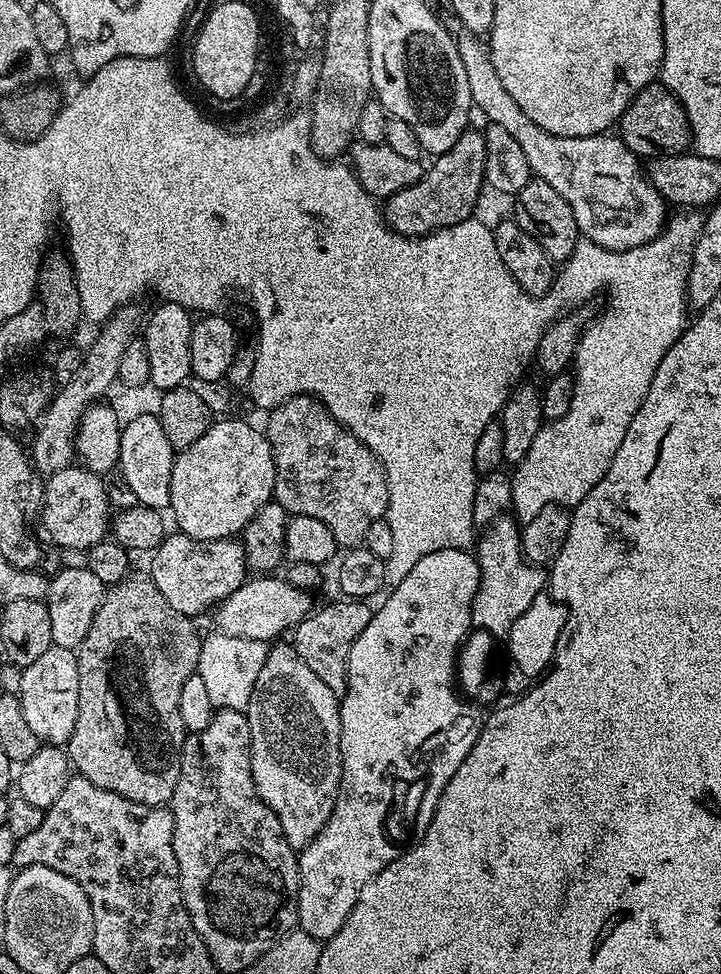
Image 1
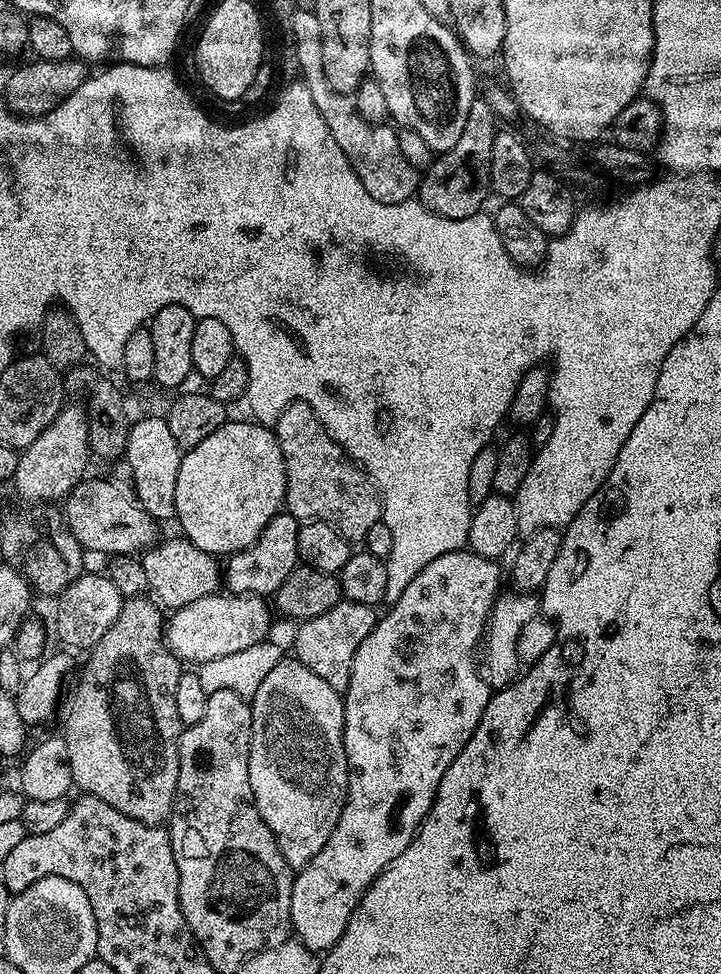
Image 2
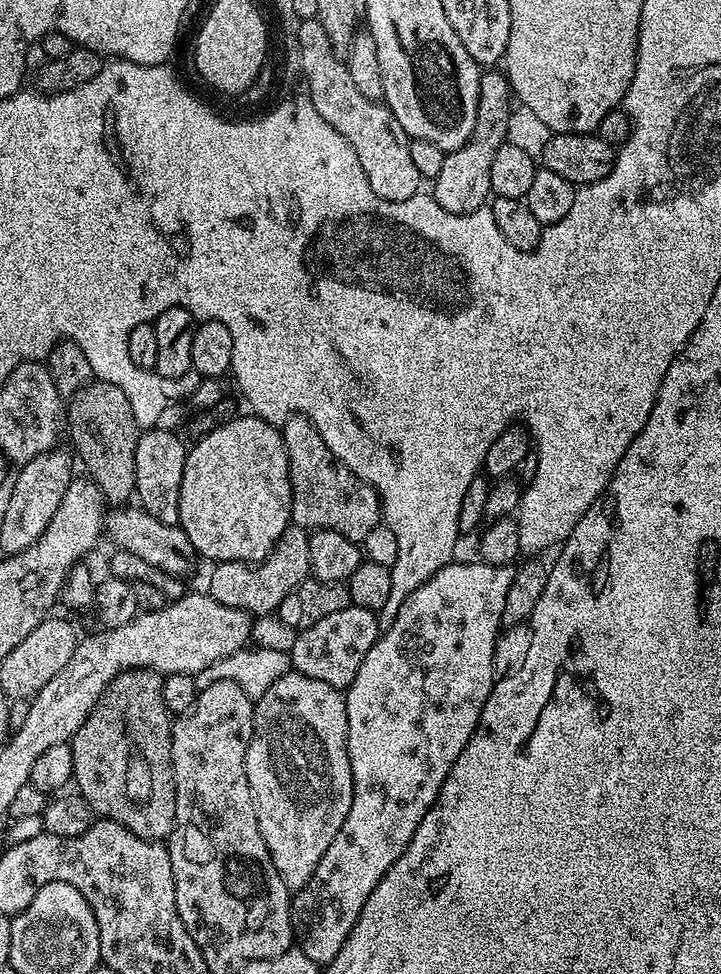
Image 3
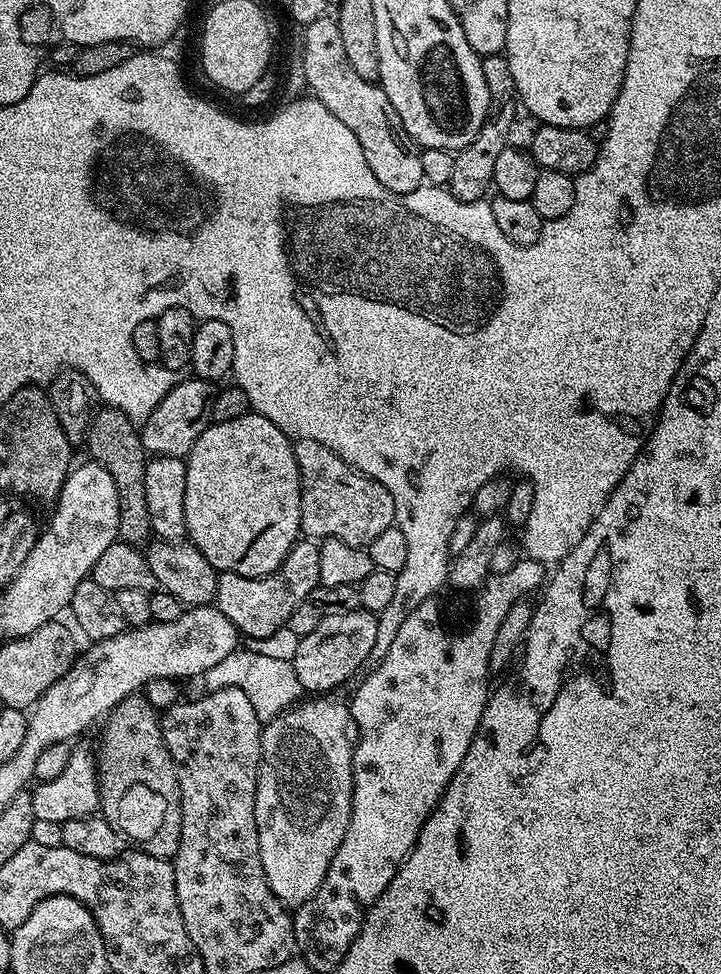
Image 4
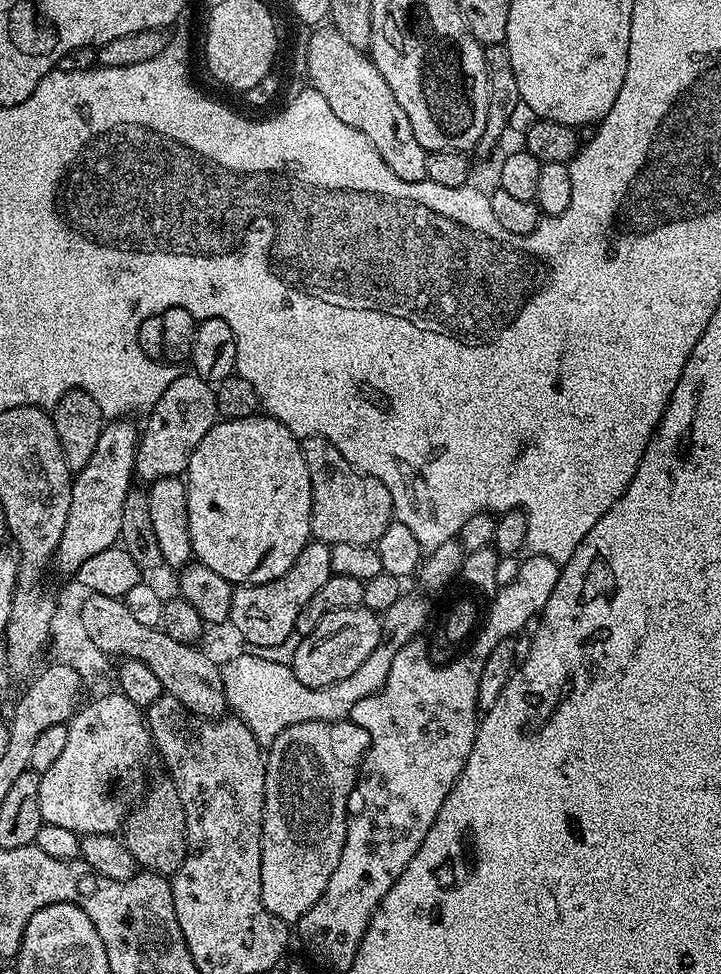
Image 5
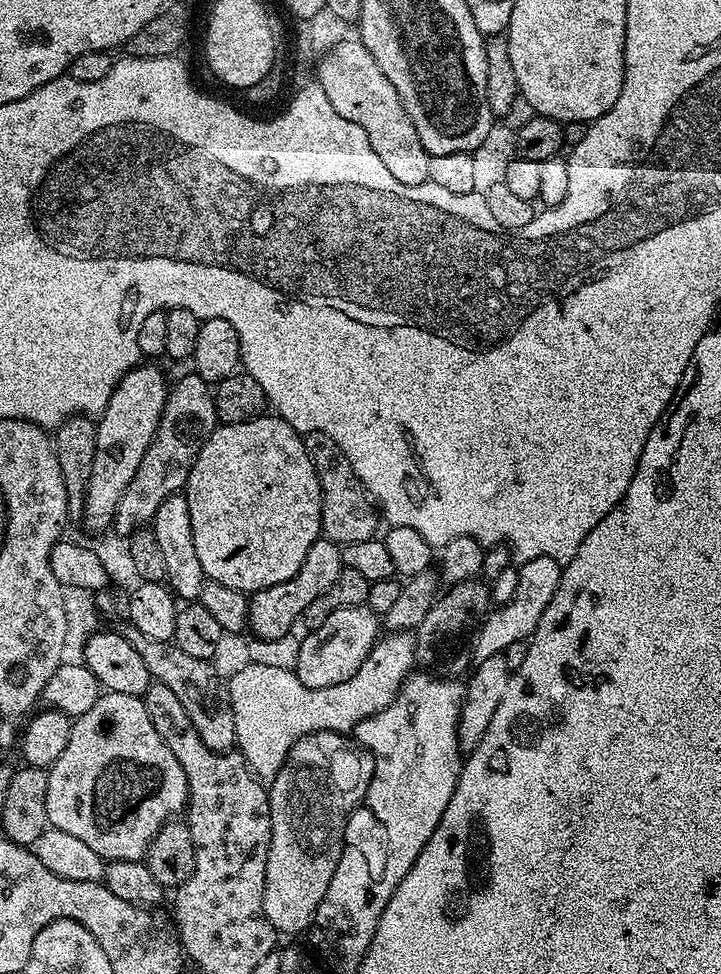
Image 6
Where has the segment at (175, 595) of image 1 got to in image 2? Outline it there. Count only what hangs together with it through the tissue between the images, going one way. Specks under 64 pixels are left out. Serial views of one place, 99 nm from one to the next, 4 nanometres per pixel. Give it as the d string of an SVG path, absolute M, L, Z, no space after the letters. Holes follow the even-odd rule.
M187 538L157 543L143 553L142 563L146 570L146 582L151 595L165 609L175 610L198 598L206 598L217 591L222 584L222 564L206 550L198 550Z

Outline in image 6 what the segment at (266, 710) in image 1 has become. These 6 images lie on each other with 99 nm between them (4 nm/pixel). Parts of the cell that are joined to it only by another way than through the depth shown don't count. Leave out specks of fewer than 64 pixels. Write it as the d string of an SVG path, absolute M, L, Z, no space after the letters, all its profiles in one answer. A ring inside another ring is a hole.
M311 732L306 734L288 751L283 766L267 785L270 802L270 850L266 854L266 882L262 894L262 906L268 921L277 933L292 936L295 932L307 933L312 926L312 915L318 910L318 902L334 878L340 856L344 853L344 831L348 819L356 807L365 803L368 787L374 774L376 759L371 752L353 742L343 732Z

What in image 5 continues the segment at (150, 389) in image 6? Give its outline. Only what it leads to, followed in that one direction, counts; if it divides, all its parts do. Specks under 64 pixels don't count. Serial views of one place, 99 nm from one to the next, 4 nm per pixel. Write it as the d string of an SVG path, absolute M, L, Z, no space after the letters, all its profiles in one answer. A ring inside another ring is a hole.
M116 418L105 423L90 462L81 472L75 473L70 514L66 514L66 530L62 530L62 538L54 555L54 568L60 572L75 574L78 566L86 562L86 558L102 554L102 550L113 547L119 541L122 530L122 502L126 502L133 487L136 467L138 428L132 422L128 418Z

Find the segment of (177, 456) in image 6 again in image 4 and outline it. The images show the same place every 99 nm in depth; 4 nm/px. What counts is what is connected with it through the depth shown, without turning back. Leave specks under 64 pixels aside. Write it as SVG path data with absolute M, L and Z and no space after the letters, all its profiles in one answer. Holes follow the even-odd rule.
M189 377L170 390L166 398L155 407L140 428L140 441L145 453L153 456L187 457L194 442L204 433L212 420L215 385L209 380Z

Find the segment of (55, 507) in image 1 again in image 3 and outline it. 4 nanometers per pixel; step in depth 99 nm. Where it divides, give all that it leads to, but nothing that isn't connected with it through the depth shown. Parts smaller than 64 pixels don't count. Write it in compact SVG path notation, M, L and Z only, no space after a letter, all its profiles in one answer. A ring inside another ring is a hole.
M139 506L113 507L106 516L106 536L116 543L115 547L119 551L138 554L142 562L150 562L152 568L162 570L168 576L185 578L196 568L197 550L179 524L158 522L158 518Z

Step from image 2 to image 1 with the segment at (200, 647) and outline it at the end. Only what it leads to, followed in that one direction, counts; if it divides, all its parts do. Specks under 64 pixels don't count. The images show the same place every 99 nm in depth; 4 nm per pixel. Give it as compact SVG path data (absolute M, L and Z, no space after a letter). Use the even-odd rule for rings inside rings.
M260 574L255 578L245 580L238 590L226 598L221 604L216 605L215 631L224 633L225 636L250 638L265 642L275 641L284 631L295 629L297 624L305 620L309 612L313 611L313 593L304 592L294 586L287 578L276 574Z

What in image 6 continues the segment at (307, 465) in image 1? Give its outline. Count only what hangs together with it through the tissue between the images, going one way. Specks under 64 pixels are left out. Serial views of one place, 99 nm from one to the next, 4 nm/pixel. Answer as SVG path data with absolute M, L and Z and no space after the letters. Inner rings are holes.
M305 432L303 437L306 454L310 454L310 462L314 462L322 486L321 533L341 546L373 539L377 535L376 527L382 524L382 516L376 501L368 495L367 486L360 481L358 474L354 474L354 466L350 466L346 454L342 454L342 446L325 432Z

